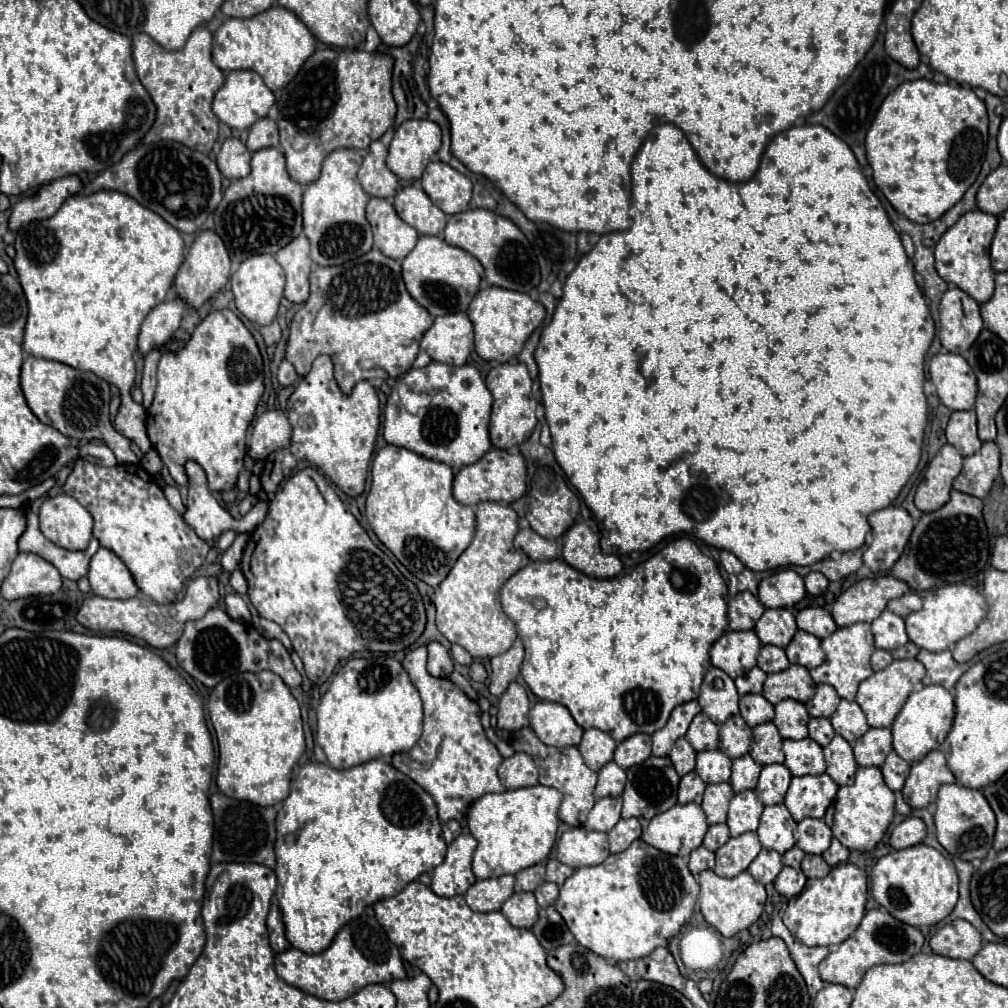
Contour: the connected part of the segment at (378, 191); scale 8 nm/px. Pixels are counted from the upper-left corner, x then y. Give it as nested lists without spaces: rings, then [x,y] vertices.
[[[373,141],[369,145],[367,155],[363,159],[363,165],[357,173],[361,187],[371,197],[387,199],[387,197],[393,197],[397,191],[399,179],[387,169],[385,159],[387,159],[387,147],[381,141]]]

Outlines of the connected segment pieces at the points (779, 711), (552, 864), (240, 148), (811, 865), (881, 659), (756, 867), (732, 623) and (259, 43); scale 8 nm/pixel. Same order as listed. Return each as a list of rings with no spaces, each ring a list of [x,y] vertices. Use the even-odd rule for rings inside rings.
[[[783,699],[775,705],[775,727],[783,739],[805,739],[809,713],[803,703],[795,699]]]
[[[549,859],[547,861],[547,875],[545,875],[545,881],[551,881],[551,883],[557,883],[559,887],[565,883],[567,877],[573,875],[573,869],[559,863],[557,859]]]
[[[233,137],[221,145],[221,151],[217,155],[217,167],[221,175],[225,175],[227,179],[247,177],[251,171],[249,161],[251,161],[251,153],[239,139]]]
[[[805,855],[801,869],[803,869],[805,877],[823,877],[823,875],[827,875],[827,871],[831,867],[825,863],[825,859],[821,855]]]
[[[875,649],[875,653],[871,655],[871,667],[873,667],[873,671],[885,669],[891,661],[893,661],[891,653],[889,651],[883,651],[883,649]]]
[[[761,849],[761,853],[753,859],[753,863],[749,865],[749,873],[763,885],[773,883],[775,875],[779,875],[779,871],[783,869],[783,861],[781,855],[777,851],[769,851],[769,849]]]
[[[741,591],[729,599],[729,609],[727,609],[729,627],[735,631],[753,629],[763,611],[765,607],[755,595],[751,595],[749,591]]]
[[[271,7],[249,19],[227,19],[213,39],[213,59],[221,71],[251,69],[259,73],[269,89],[285,87],[315,51],[315,37],[303,25],[303,21],[283,9]]]

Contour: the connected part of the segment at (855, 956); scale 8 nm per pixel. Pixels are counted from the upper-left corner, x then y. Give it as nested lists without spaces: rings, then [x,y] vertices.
[[[871,909],[863,917],[855,935],[849,937],[847,941],[843,941],[837,951],[829,953],[819,963],[819,977],[825,983],[839,983],[849,989],[855,989],[861,983],[861,975],[867,969],[881,965],[881,963],[905,963],[921,951],[923,941],[925,939],[917,927],[897,921],[895,917],[887,915],[887,911],[883,911],[883,909]]]

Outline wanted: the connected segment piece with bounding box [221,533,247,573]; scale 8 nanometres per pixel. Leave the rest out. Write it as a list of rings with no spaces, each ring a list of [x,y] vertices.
[[[239,533],[237,539],[235,539],[235,543],[223,553],[221,558],[221,569],[223,571],[231,573],[235,569],[239,569],[239,561],[241,561],[241,553],[243,553],[245,541],[247,541],[247,533]]]

